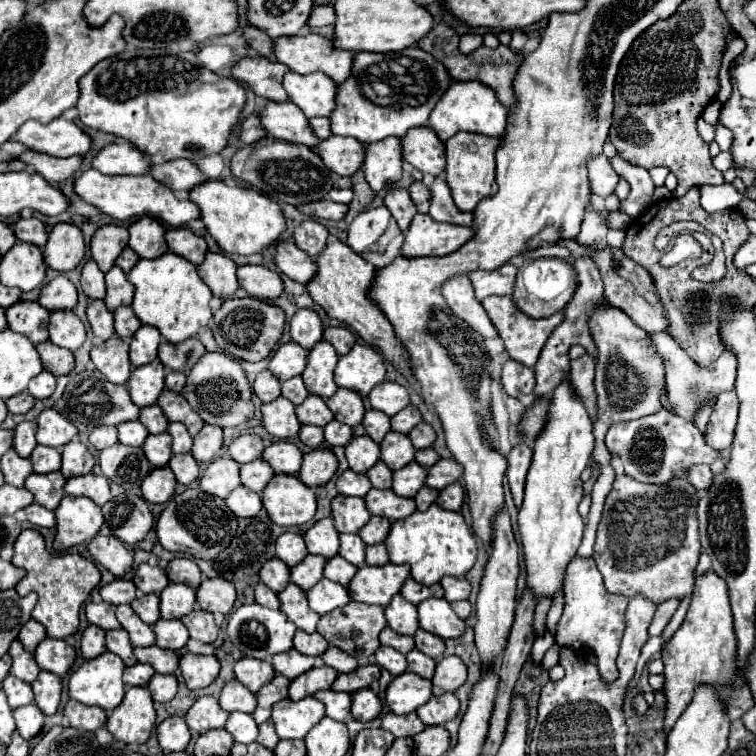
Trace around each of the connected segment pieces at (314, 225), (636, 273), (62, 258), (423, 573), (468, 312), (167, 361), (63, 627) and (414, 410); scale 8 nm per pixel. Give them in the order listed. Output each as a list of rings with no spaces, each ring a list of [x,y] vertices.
[[[312,219],[302,221],[294,229],[294,243],[298,245],[298,249],[306,251],[310,257],[316,257],[316,253],[320,253],[324,249],[328,237],[330,237],[328,229]]]
[[[568,239],[558,241],[556,245],[570,249],[570,263],[576,261],[578,257],[586,257],[586,255],[592,257],[596,267],[600,269],[600,275],[602,275],[602,281],[604,281],[604,297],[610,301],[610,305],[622,309],[644,331],[664,331],[666,333],[668,321],[664,319],[664,309],[662,309],[658,297],[654,295],[652,277],[646,269],[642,269],[642,265],[634,263],[630,257],[624,255],[622,249],[616,249],[616,247],[604,247],[604,249],[592,251],[584,245],[580,245],[578,241],[568,241]]]
[[[58,223],[52,227],[50,235],[48,235],[48,243],[44,245],[44,261],[50,269],[56,269],[56,271],[70,271],[74,269],[82,257],[86,253],[86,243],[84,243],[84,235],[82,231],[72,225],[72,223]]]
[[[430,505],[424,513],[416,511],[402,521],[394,521],[390,527],[390,535],[386,539],[390,561],[396,565],[410,563],[412,577],[422,585],[440,583],[442,577],[454,575],[464,577],[478,555],[476,535],[466,525],[462,513],[442,509],[440,505]]]
[[[460,273],[450,277],[442,283],[442,297],[446,299],[448,307],[464,319],[474,331],[478,331],[482,337],[496,337],[494,325],[490,325],[490,319],[486,317],[486,311],[482,309],[480,301],[474,297],[474,289],[470,285],[468,275]]]
[[[194,337],[190,341],[182,341],[182,343],[162,341],[162,345],[158,349],[158,357],[164,363],[164,367],[168,367],[172,371],[182,371],[182,373],[190,373],[192,367],[196,365],[196,361],[204,353],[206,353],[206,347],[198,341],[198,337]]]
[[[34,529],[22,531],[20,537],[16,539],[12,563],[16,567],[26,569],[26,577],[16,585],[18,593],[38,595],[38,603],[32,611],[32,619],[36,619],[46,627],[48,637],[66,639],[68,635],[74,635],[80,627],[80,619],[78,619],[80,607],[88,601],[92,589],[100,583],[100,571],[96,563],[84,559],[78,553],[64,553],[64,555],[48,553],[44,547],[44,537],[40,535],[40,531]]]
[[[408,405],[406,409],[402,409],[400,413],[396,413],[394,417],[392,417],[392,429],[394,431],[398,431],[398,433],[402,433],[402,431],[412,431],[418,423],[422,421],[422,415],[420,415],[420,411],[418,411],[418,407],[414,407],[414,405]]]

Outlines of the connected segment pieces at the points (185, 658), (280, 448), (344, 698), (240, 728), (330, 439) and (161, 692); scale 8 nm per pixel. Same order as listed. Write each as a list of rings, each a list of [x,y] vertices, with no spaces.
[[[186,653],[180,659],[180,671],[190,689],[202,689],[208,687],[218,677],[220,663],[214,655],[206,657],[206,655]]]
[[[276,441],[264,449],[262,455],[274,469],[274,473],[296,475],[302,467],[302,451],[288,441]]]
[[[326,689],[318,691],[314,697],[326,705],[326,715],[332,717],[334,721],[344,721],[346,715],[350,713],[350,693],[338,693]]]
[[[230,713],[228,723],[226,723],[224,729],[238,743],[252,743],[258,737],[258,725],[252,719],[252,715],[248,715],[248,713]]]
[[[338,421],[328,423],[328,425],[324,427],[324,435],[326,435],[326,443],[328,443],[330,447],[334,447],[334,445],[346,447],[346,445],[352,441],[352,437],[354,437],[352,427],[350,427],[350,425],[344,425],[344,423],[338,423]]]
[[[154,673],[154,677],[150,679],[150,685],[148,685],[150,693],[152,693],[152,699],[156,703],[168,703],[176,697],[178,693],[178,681],[174,675],[160,675],[160,673]]]

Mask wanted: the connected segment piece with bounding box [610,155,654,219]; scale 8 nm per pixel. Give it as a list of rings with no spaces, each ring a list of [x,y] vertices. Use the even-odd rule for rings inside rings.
[[[614,155],[610,159],[610,163],[612,163],[614,171],[618,175],[626,177],[628,183],[630,183],[630,187],[632,187],[630,195],[624,201],[620,201],[620,211],[626,213],[626,215],[630,215],[630,217],[634,217],[634,219],[640,217],[652,205],[654,183],[652,183],[648,171],[642,169],[642,167],[634,167],[634,165],[622,161],[622,157],[618,157],[618,155]],[[622,203],[626,203],[626,207],[622,207]]]

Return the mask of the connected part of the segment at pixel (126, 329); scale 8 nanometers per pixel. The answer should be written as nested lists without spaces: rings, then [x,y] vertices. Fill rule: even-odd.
[[[122,307],[114,311],[114,329],[118,337],[130,339],[140,327],[142,327],[142,321],[136,317],[132,307]]]

